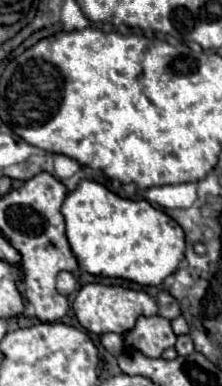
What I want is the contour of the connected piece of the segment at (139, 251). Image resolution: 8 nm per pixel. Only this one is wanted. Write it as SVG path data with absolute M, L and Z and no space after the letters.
M81 180L79 186L67 194L61 208L67 222L67 240L75 254L79 268L103 278L123 278L137 282L139 286L159 286L169 274L175 272L185 252L185 236L181 226L163 210L153 208L147 200L119 198L99 182Z

